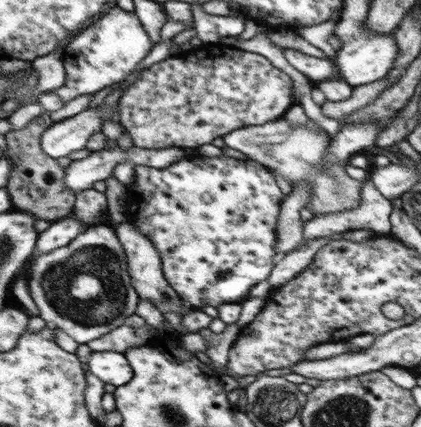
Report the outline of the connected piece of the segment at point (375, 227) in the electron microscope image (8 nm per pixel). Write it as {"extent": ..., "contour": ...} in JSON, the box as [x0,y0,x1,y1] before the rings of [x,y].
{"extent":[298,177,393,246],"contour":[[[368,177],[363,181],[361,202],[358,207],[339,211],[338,213],[321,213],[320,215],[314,215],[311,220],[303,224],[303,242],[298,246],[305,245],[307,241],[311,241],[312,239],[331,237],[334,233],[342,233],[345,231],[370,230],[375,232],[376,235],[390,233],[390,231],[392,231],[390,221],[390,214],[393,210],[392,202],[377,190],[377,187],[371,181],[372,179]]]}

